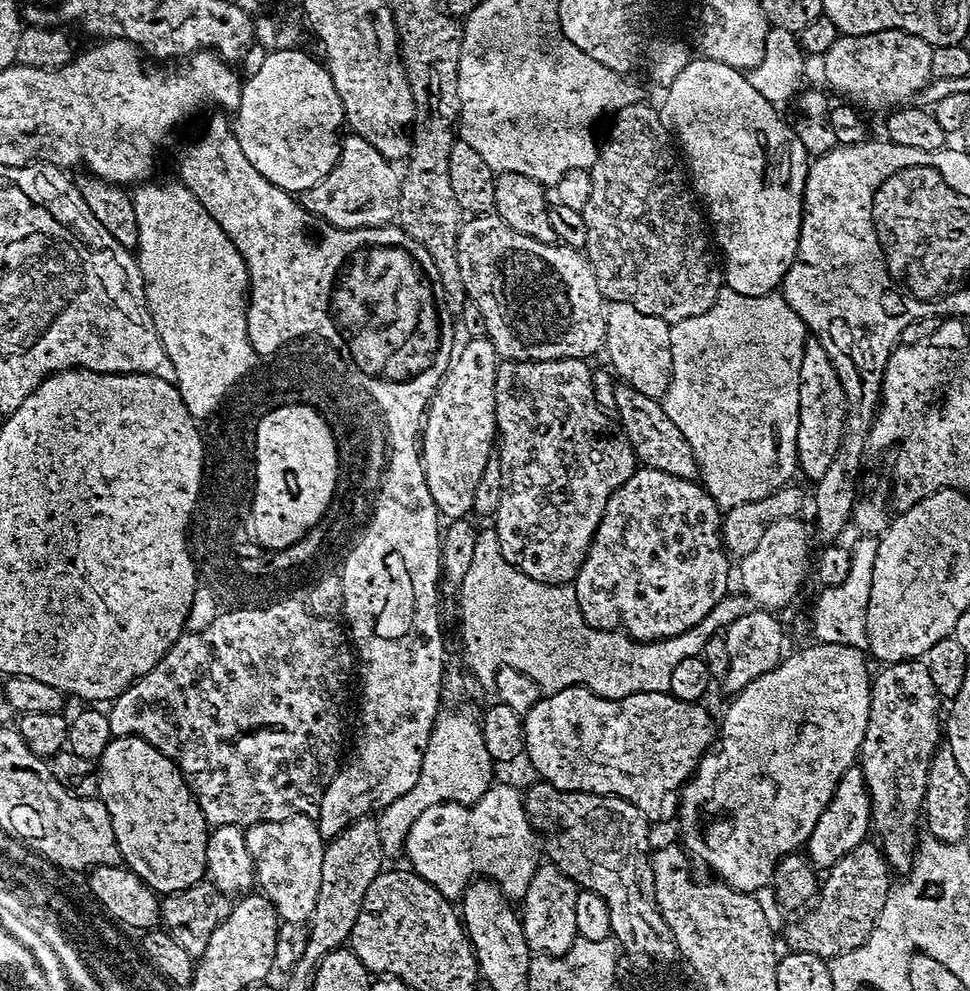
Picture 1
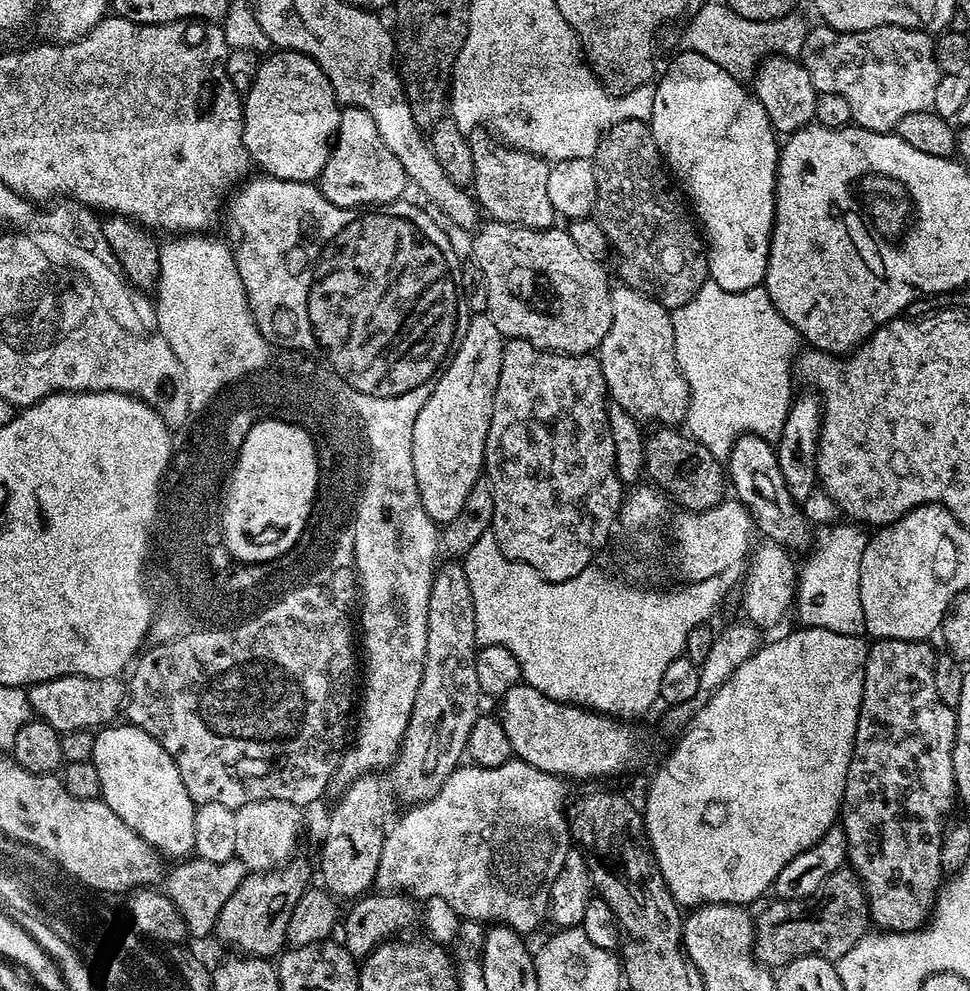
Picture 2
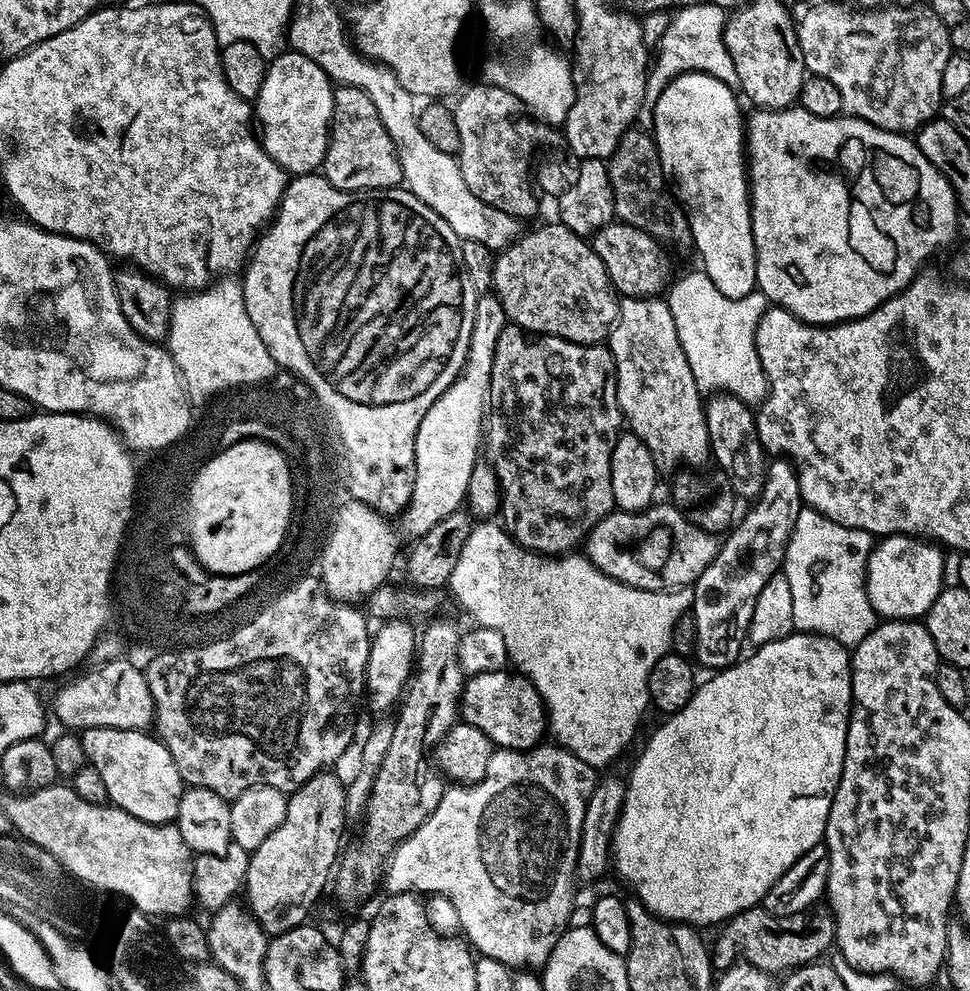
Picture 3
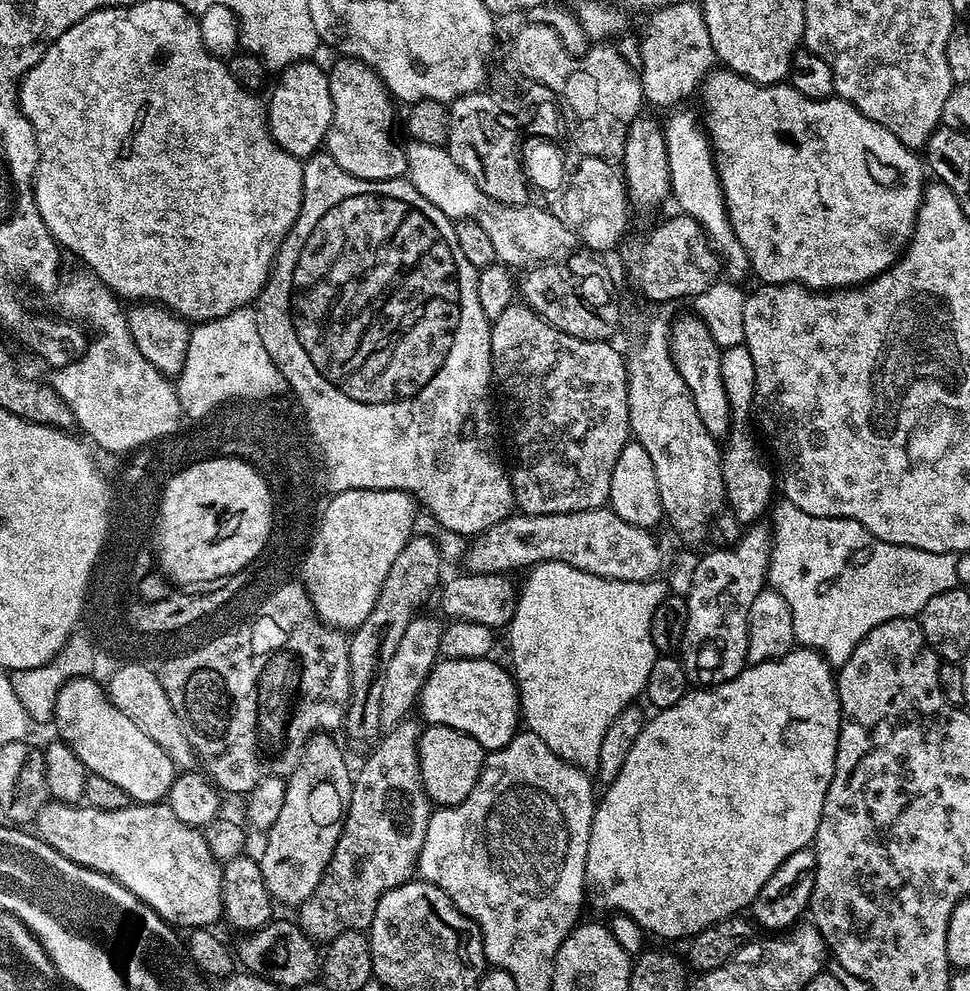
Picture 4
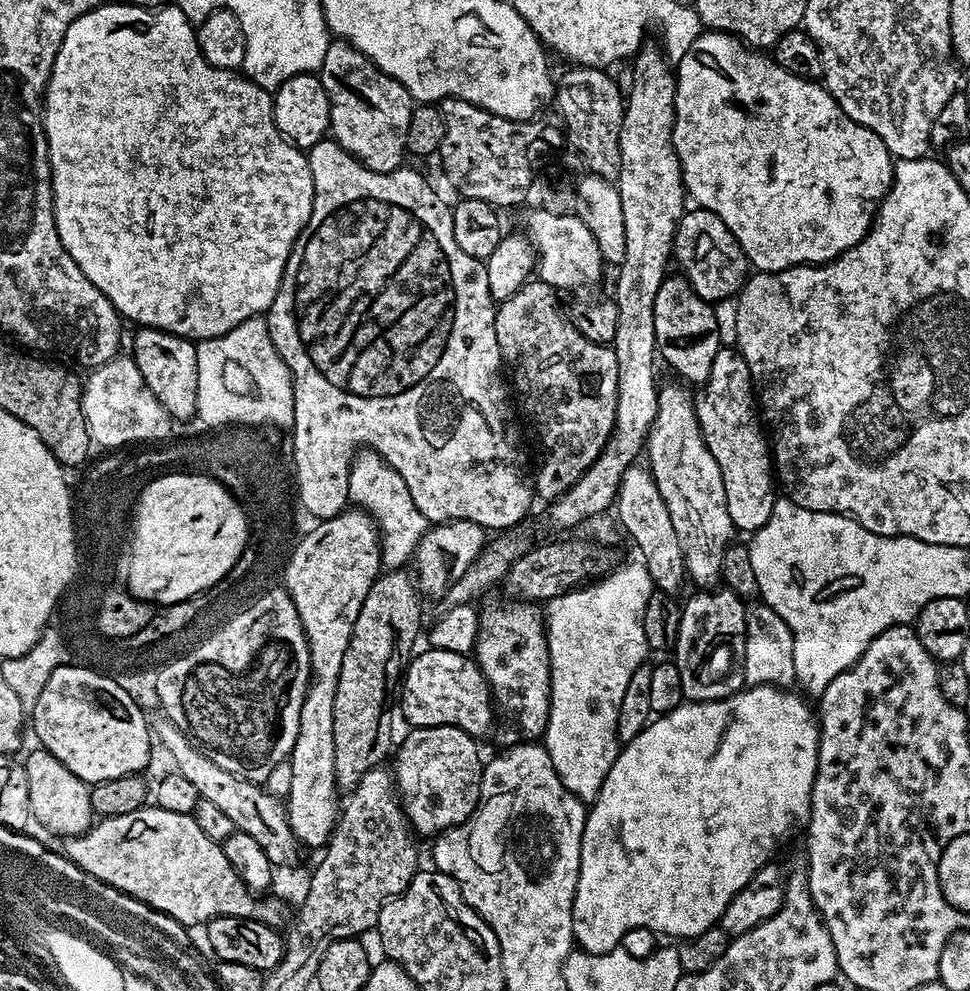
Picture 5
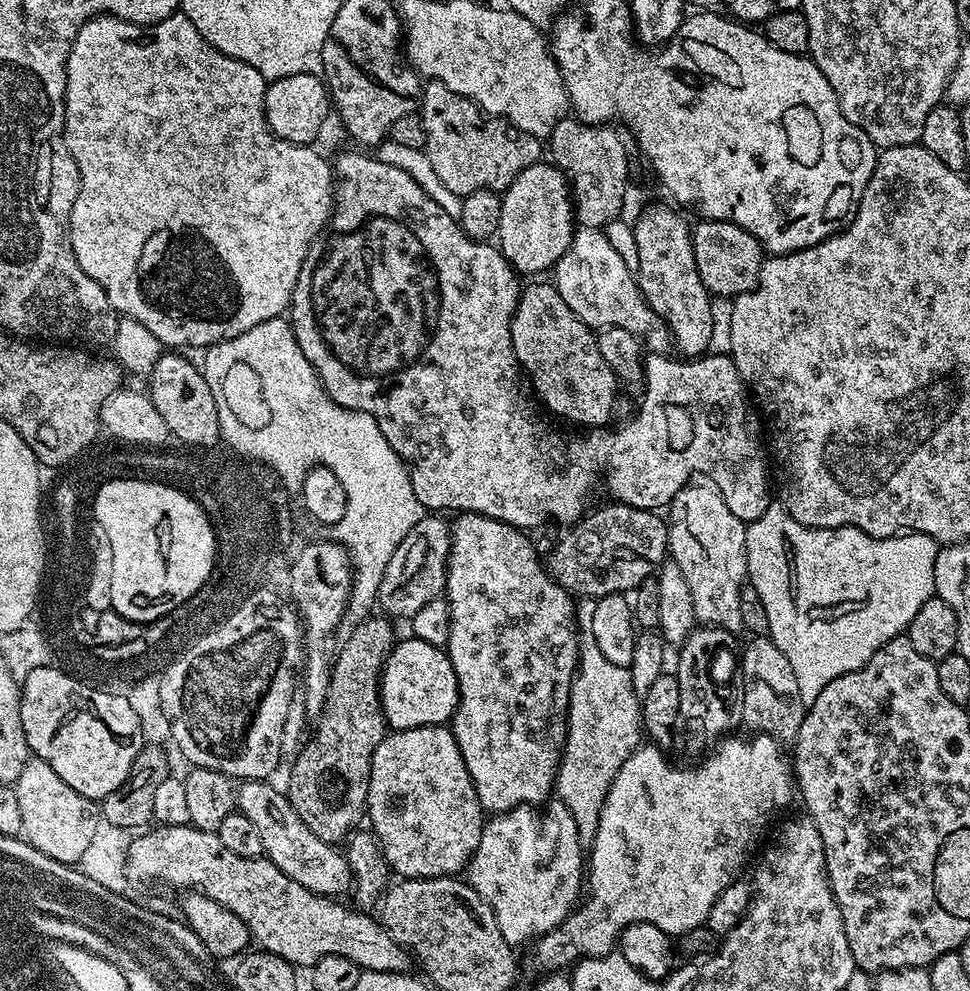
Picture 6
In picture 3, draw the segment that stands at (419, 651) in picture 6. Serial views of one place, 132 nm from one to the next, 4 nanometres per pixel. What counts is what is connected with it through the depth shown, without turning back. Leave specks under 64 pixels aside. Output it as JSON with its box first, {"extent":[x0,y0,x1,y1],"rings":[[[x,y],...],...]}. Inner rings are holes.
{"extent":[459,670,546,752],"rings":[[[512,670],[467,677],[460,695],[459,719],[470,726],[478,726],[497,749],[527,752],[529,748],[537,747],[546,736],[544,700],[525,676]]]}

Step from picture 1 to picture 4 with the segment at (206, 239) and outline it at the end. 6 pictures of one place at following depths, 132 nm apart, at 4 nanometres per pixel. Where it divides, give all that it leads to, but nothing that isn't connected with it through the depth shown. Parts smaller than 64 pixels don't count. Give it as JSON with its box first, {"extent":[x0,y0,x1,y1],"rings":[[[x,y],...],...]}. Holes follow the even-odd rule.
{"extent":[175,307,284,414],"rings":[[[251,307],[239,308],[217,320],[196,324],[191,329],[186,362],[175,385],[181,409],[189,408],[194,414],[199,414],[219,396],[238,393],[256,399],[276,398],[280,396],[280,388],[284,387],[284,375],[277,370],[270,354],[266,354],[266,346],[262,346],[256,314]]]}

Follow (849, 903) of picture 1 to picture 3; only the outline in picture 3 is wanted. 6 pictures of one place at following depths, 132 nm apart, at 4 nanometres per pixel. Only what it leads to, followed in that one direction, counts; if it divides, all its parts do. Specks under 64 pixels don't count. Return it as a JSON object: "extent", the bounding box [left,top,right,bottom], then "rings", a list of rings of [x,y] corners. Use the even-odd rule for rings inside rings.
{"extent":[710,906,836,974],"rings":[[[762,906],[747,908],[739,912],[719,929],[720,937],[710,948],[710,959],[713,969],[729,968],[737,959],[736,948],[747,963],[758,970],[773,974],[787,974],[805,964],[819,961],[824,951],[833,947],[836,938],[836,923],[831,911],[824,906],[816,906],[806,912],[793,916],[775,916]],[[821,907],[821,908],[820,908]],[[721,931],[721,932],[720,932]],[[829,947],[829,948],[828,948]],[[828,948],[828,949],[827,949]]]}

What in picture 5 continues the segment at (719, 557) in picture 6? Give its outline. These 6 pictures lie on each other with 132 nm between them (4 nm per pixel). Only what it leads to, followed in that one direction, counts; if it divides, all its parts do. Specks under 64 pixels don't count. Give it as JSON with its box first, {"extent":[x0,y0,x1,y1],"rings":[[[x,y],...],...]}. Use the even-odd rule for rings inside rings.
{"extent":[646,384,734,590],"rings":[[[676,384],[660,388],[658,412],[648,431],[646,464],[658,486],[658,494],[666,502],[666,510],[670,510],[674,534],[678,534],[682,545],[687,579],[691,583],[693,580],[697,589],[708,590],[721,583],[722,556],[733,543],[734,529],[726,506],[722,470],[718,470],[718,462],[714,462],[714,454],[710,454],[704,441],[693,397],[688,397],[679,388],[682,386]]]}

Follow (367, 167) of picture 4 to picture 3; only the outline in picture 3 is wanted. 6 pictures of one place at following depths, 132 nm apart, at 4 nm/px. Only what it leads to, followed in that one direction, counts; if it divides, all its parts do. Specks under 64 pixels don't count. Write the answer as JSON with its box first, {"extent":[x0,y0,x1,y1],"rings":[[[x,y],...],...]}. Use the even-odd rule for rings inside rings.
{"extent":[322,86,403,192],"rings":[[[340,86],[333,91],[332,131],[328,137],[328,149],[324,155],[322,174],[338,190],[343,192],[365,192],[379,188],[395,188],[403,181],[402,166],[378,118],[374,102],[361,88]]]}

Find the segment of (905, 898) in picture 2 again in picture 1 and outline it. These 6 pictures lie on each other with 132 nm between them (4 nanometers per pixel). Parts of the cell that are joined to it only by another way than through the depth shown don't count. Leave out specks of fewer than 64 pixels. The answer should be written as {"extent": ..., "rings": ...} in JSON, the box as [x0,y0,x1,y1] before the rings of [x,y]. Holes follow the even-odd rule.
{"extent":[858,660,942,872],"rings":[[[900,660],[872,676],[870,718],[858,757],[868,787],[870,828],[889,869],[909,872],[922,836],[922,809],[931,760],[942,744],[942,697],[934,690],[923,663]]]}

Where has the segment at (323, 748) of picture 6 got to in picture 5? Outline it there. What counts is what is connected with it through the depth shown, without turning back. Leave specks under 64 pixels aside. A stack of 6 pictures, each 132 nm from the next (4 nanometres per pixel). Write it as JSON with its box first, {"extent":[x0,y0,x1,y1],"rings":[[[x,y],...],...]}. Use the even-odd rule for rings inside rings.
{"extent":[333,572,420,790],"rings":[[[388,572],[376,577],[366,594],[366,602],[362,602],[362,610],[358,610],[358,618],[354,622],[354,630],[350,634],[350,642],[346,646],[346,655],[342,658],[342,670],[338,674],[338,686],[333,702],[333,742],[334,742],[334,774],[336,786],[340,790],[351,790],[371,768],[383,765],[384,755],[390,752],[386,740],[378,732],[381,715],[388,699],[388,663],[392,660],[392,651],[399,640],[412,640],[420,632],[420,600],[415,579],[404,572]]]}

